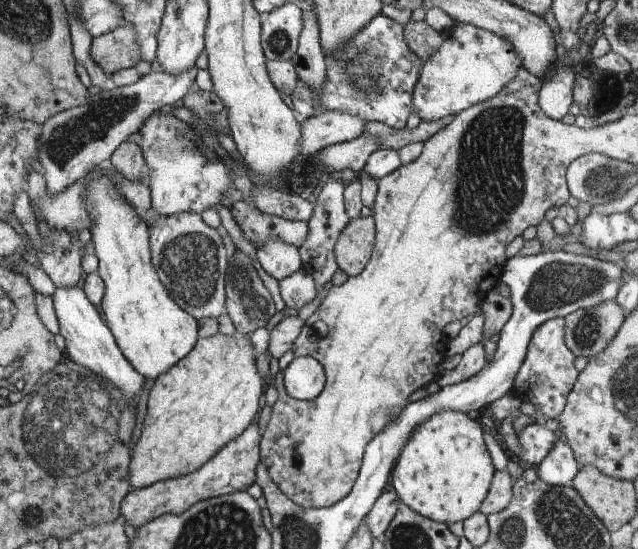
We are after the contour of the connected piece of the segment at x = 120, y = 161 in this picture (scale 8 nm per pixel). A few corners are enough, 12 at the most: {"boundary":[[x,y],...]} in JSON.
{"boundary":[[125,141],[107,164],[131,182],[146,175],[141,147]]}

